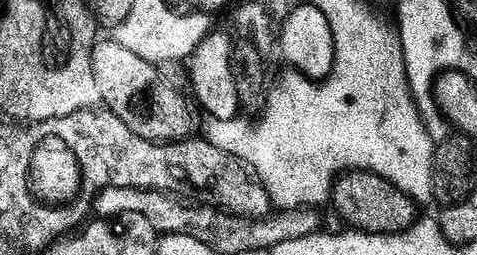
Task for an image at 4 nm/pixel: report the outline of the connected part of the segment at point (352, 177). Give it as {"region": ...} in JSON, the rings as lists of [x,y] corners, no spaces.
{"region":[[[362,168],[352,169],[336,181],[333,206],[339,209],[348,227],[368,230],[370,234],[400,234],[402,230],[410,230],[420,217],[420,207],[410,194],[382,174]]]}

